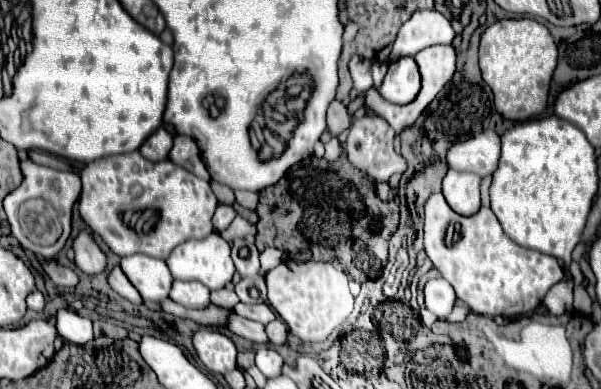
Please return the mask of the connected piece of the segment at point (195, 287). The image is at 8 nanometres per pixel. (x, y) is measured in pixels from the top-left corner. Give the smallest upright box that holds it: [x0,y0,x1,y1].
[169,280,209,308]

